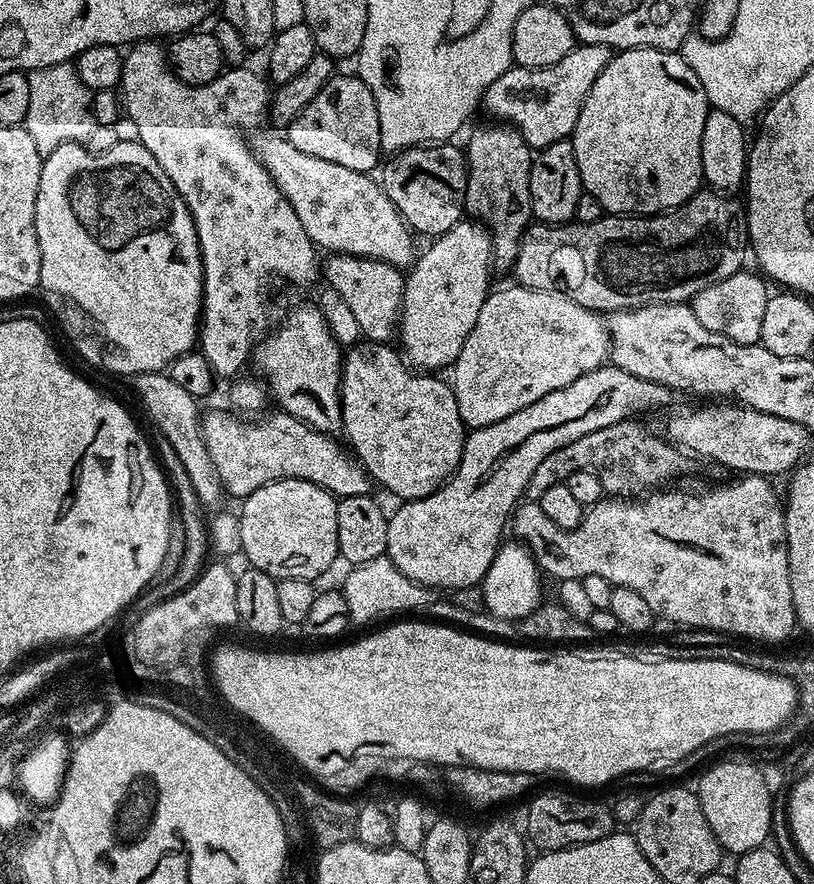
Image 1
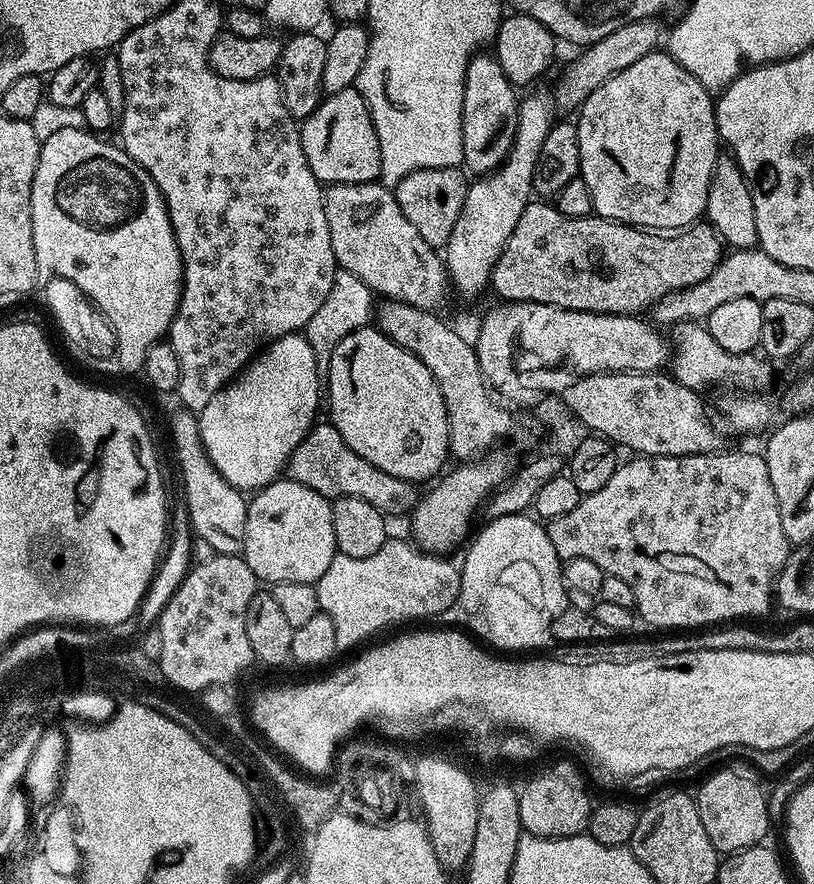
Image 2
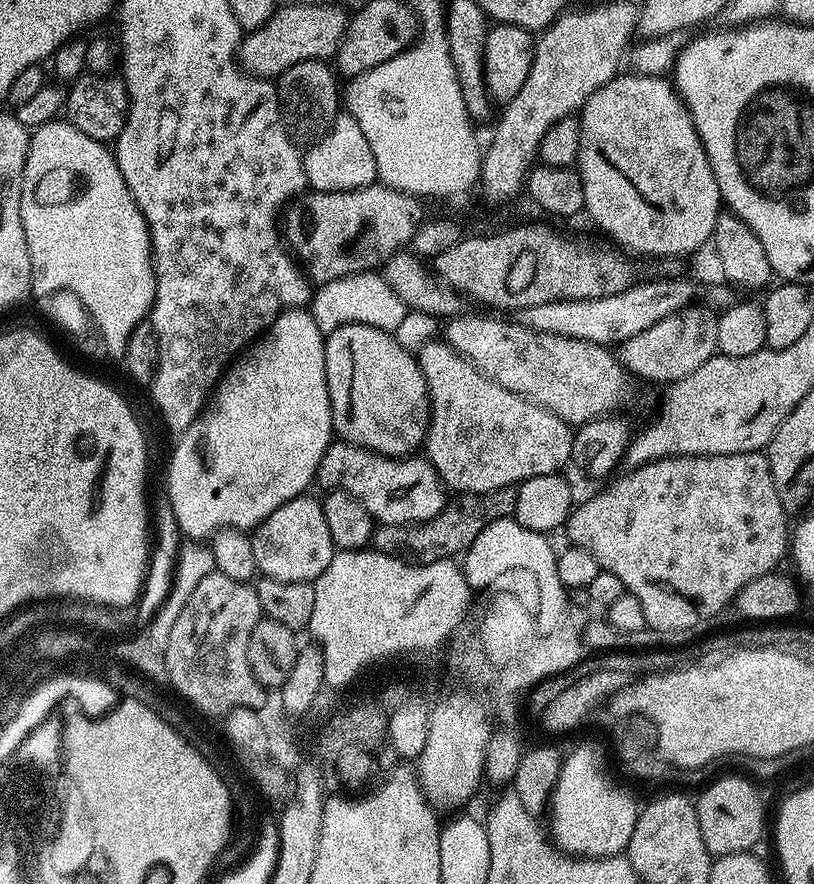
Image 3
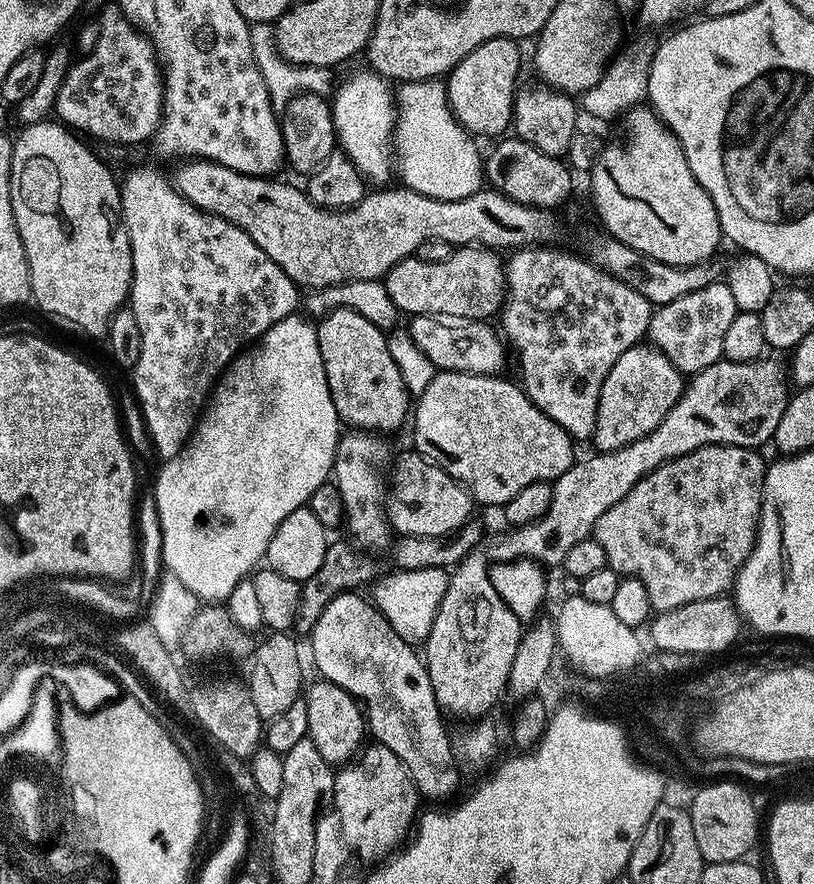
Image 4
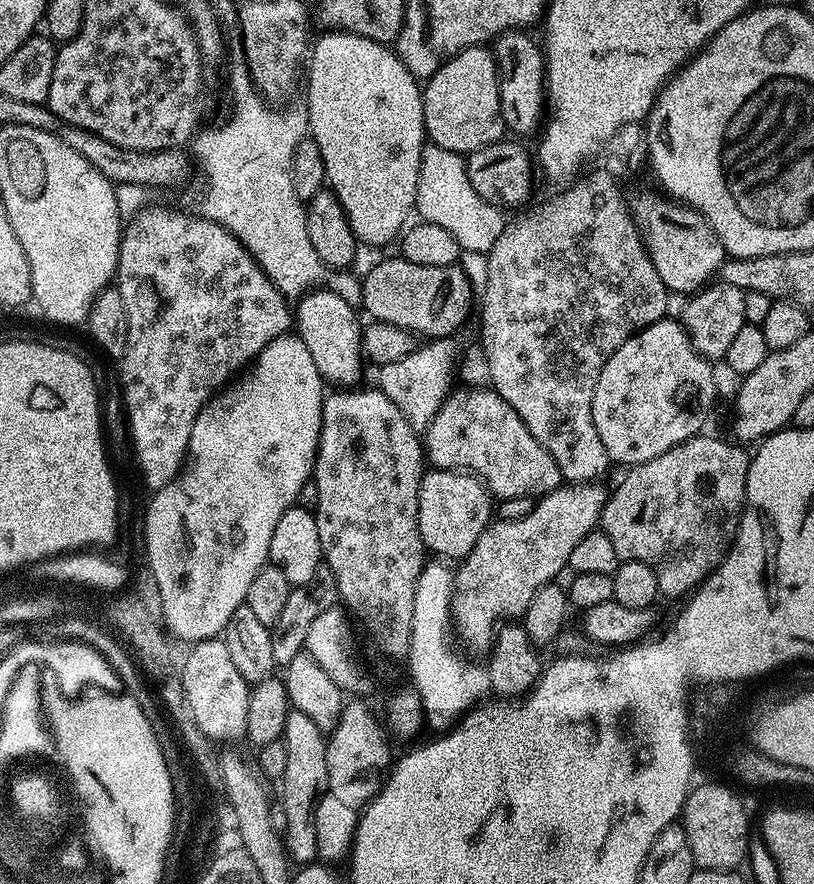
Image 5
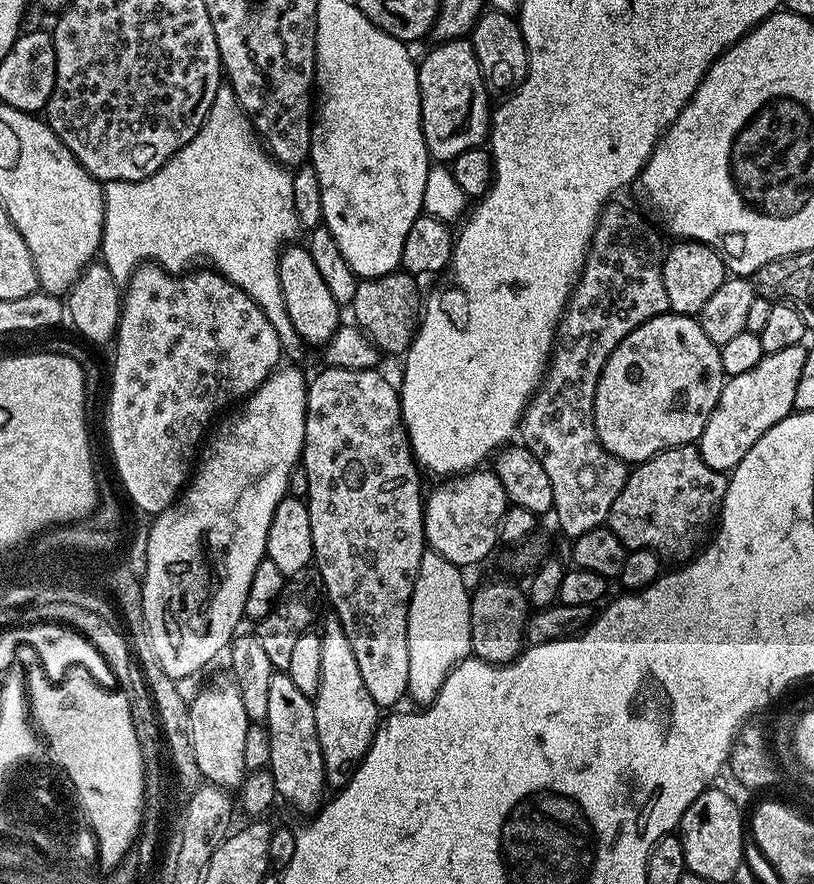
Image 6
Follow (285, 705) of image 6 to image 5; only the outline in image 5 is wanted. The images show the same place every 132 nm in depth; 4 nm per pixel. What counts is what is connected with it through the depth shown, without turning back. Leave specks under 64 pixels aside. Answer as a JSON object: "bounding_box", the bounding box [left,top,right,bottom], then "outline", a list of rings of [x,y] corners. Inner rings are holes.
{"bounding_box":[282,710,328,866],"outline":[[[295,710],[289,711],[284,723],[284,735],[282,737],[286,746],[286,774],[282,781],[284,797],[282,803],[286,810],[286,830],[282,834],[284,849],[288,851],[289,861],[296,866],[307,866],[317,859],[317,839],[315,837],[315,808],[320,797],[328,792],[328,767],[326,766],[326,746],[328,745],[326,734],[306,714]]]}

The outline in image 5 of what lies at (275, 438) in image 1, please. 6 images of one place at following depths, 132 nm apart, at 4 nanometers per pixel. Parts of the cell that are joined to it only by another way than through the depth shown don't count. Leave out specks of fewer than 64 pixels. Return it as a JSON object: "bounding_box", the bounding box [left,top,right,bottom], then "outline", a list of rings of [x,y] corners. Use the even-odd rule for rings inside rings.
{"bounding_box":[418,470,494,562],"outline":[[[428,470],[420,479],[420,509],[418,522],[420,523],[420,537],[424,539],[425,549],[429,553],[437,552],[437,557],[448,562],[459,562],[474,550],[474,542],[482,538],[488,525],[494,520],[494,500],[485,483],[471,472],[457,472],[455,470]]]}

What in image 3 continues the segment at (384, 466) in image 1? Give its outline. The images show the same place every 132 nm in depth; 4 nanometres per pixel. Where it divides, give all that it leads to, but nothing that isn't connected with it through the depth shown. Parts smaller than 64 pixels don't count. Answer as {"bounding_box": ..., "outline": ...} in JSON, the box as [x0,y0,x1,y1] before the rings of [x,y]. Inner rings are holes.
{"bounding_box":[324,324,432,458],"outline":[[[347,324],[327,333],[324,341],[326,386],[332,407],[332,426],[343,443],[357,444],[383,456],[403,458],[413,455],[425,443],[428,423],[432,417],[432,403],[428,397],[426,378],[420,369],[419,359],[404,349],[393,336],[374,326]]]}

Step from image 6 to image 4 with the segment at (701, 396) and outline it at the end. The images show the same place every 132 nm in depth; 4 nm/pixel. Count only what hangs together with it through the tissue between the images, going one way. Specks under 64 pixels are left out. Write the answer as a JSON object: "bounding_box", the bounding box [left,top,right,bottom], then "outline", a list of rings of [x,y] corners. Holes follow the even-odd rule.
{"bounding_box":[590,342,685,452],"outline":[[[641,342],[626,350],[602,384],[596,425],[590,439],[592,444],[596,443],[595,451],[613,452],[622,446],[630,446],[630,442],[638,442],[638,438],[646,438],[646,434],[666,418],[674,402],[678,402],[685,383],[685,373],[677,370],[674,362],[670,362],[670,358],[652,347],[651,343]]]}

